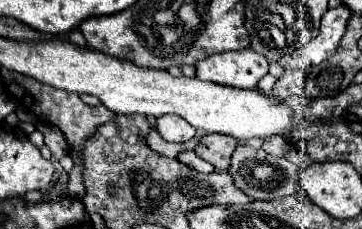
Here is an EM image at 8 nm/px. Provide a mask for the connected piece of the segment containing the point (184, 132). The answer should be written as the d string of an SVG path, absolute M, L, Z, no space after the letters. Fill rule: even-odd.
M163 115L157 119L157 131L165 141L183 143L195 135L195 129L177 115Z

